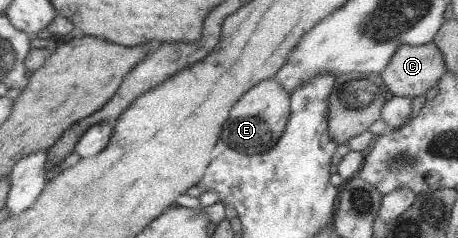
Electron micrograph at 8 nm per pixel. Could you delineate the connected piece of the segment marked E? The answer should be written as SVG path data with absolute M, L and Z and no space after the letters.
M274 78L259 81L236 101L221 125L219 139L228 147L251 155L270 149L285 130L289 118L289 93Z

